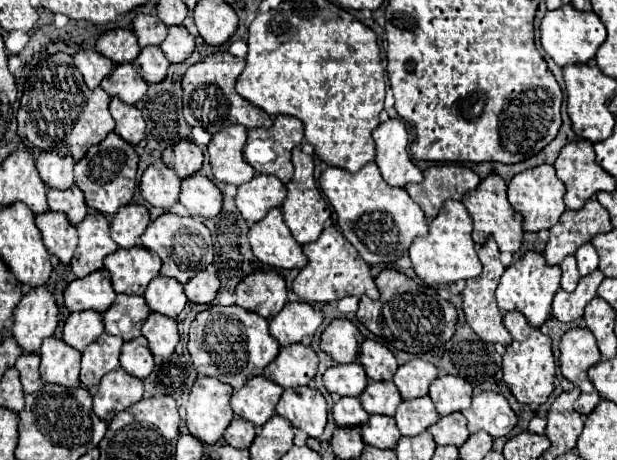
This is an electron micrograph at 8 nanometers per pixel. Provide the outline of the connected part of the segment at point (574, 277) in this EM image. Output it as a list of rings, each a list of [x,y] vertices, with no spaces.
[[[568,255],[560,263],[560,267],[562,267],[562,289],[564,291],[574,291],[576,285],[578,285],[578,279],[580,279],[578,267],[576,267],[576,257],[574,255]]]

